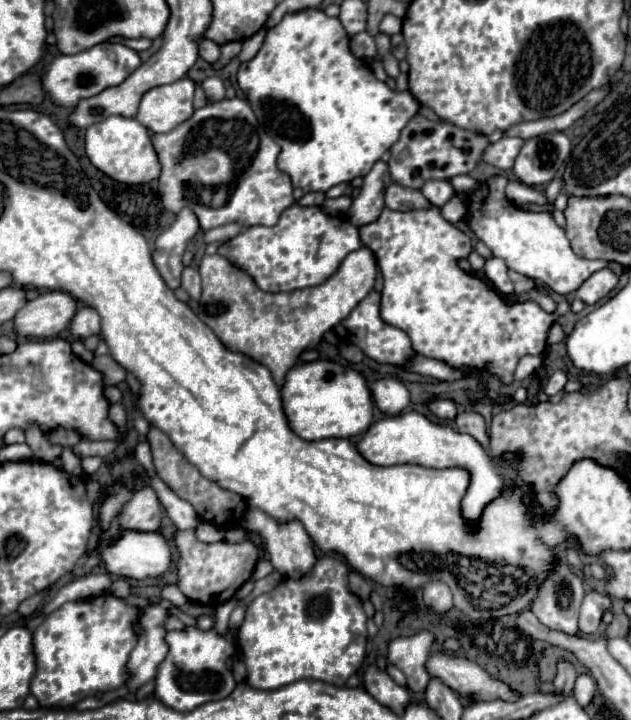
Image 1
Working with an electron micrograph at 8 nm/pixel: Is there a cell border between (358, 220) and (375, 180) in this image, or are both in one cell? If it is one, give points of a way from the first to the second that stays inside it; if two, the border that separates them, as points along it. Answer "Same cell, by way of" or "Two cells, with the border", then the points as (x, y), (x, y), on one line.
Same cell, by way of (365, 201)

